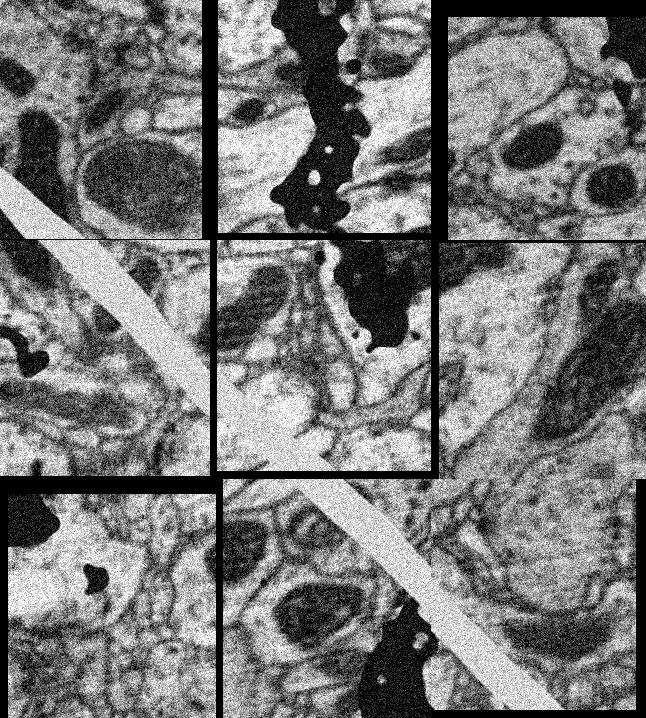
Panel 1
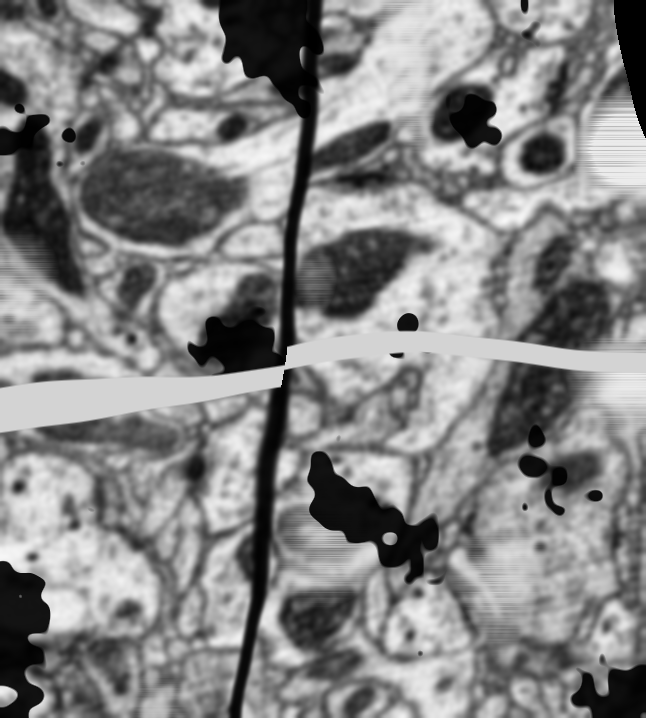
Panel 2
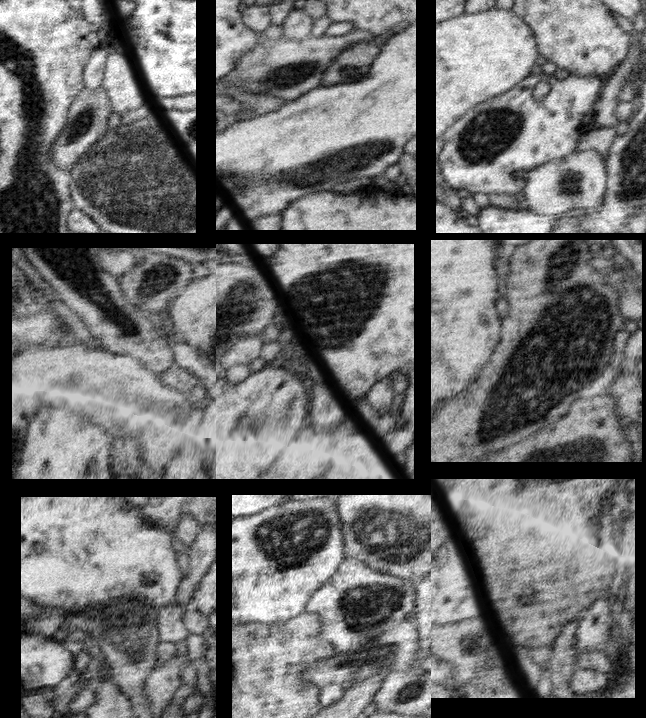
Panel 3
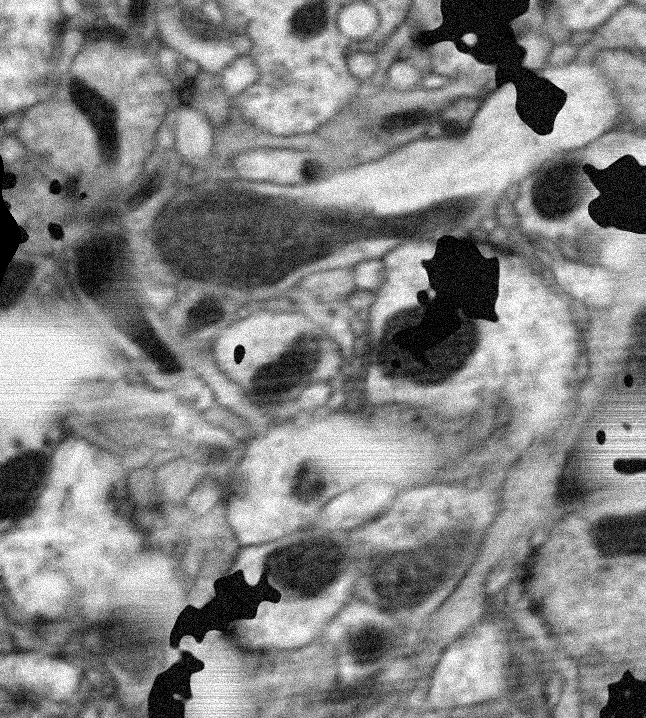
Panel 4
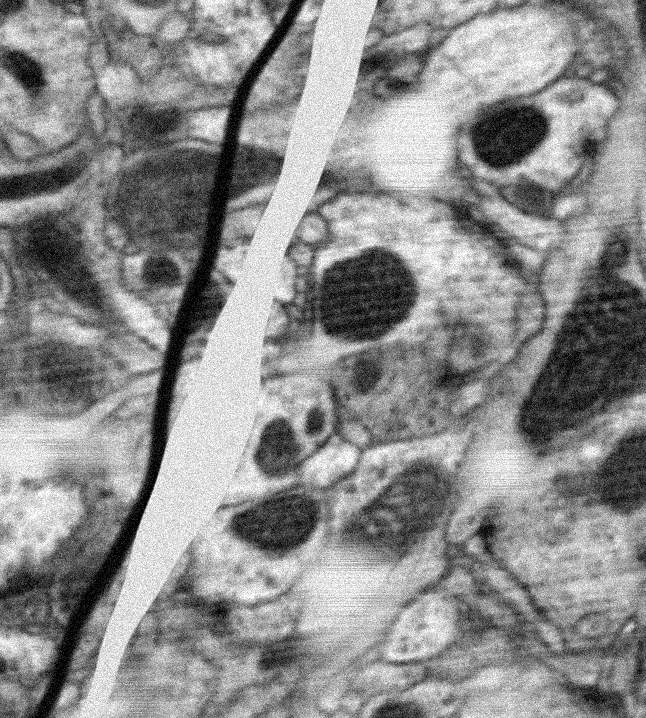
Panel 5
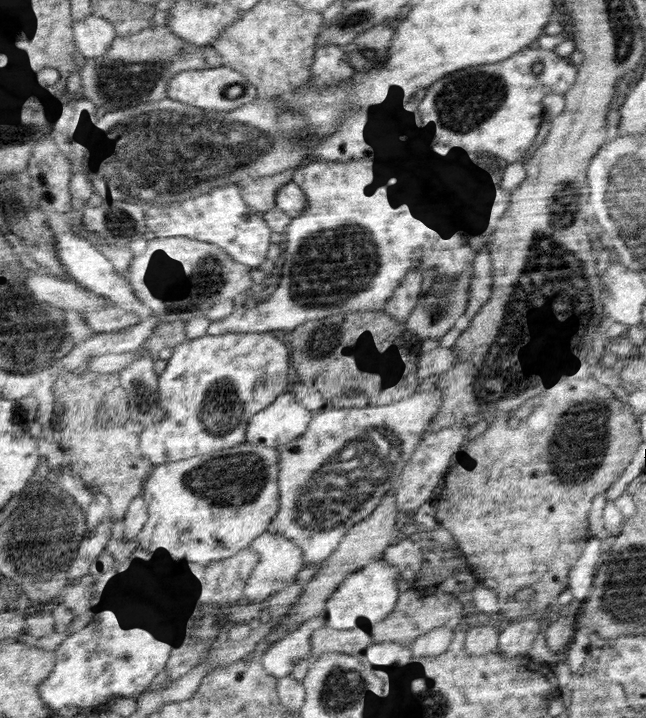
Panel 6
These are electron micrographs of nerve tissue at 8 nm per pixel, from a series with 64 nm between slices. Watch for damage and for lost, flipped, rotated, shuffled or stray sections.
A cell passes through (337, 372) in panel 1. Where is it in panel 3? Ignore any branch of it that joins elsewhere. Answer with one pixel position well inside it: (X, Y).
(329, 409)

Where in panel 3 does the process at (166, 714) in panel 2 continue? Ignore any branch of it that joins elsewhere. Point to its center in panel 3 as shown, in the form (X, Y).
(166, 679)

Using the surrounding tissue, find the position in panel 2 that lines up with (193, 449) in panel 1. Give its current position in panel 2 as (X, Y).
(232, 460)

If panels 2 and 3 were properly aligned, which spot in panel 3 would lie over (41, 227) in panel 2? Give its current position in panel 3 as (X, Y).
(32, 207)

